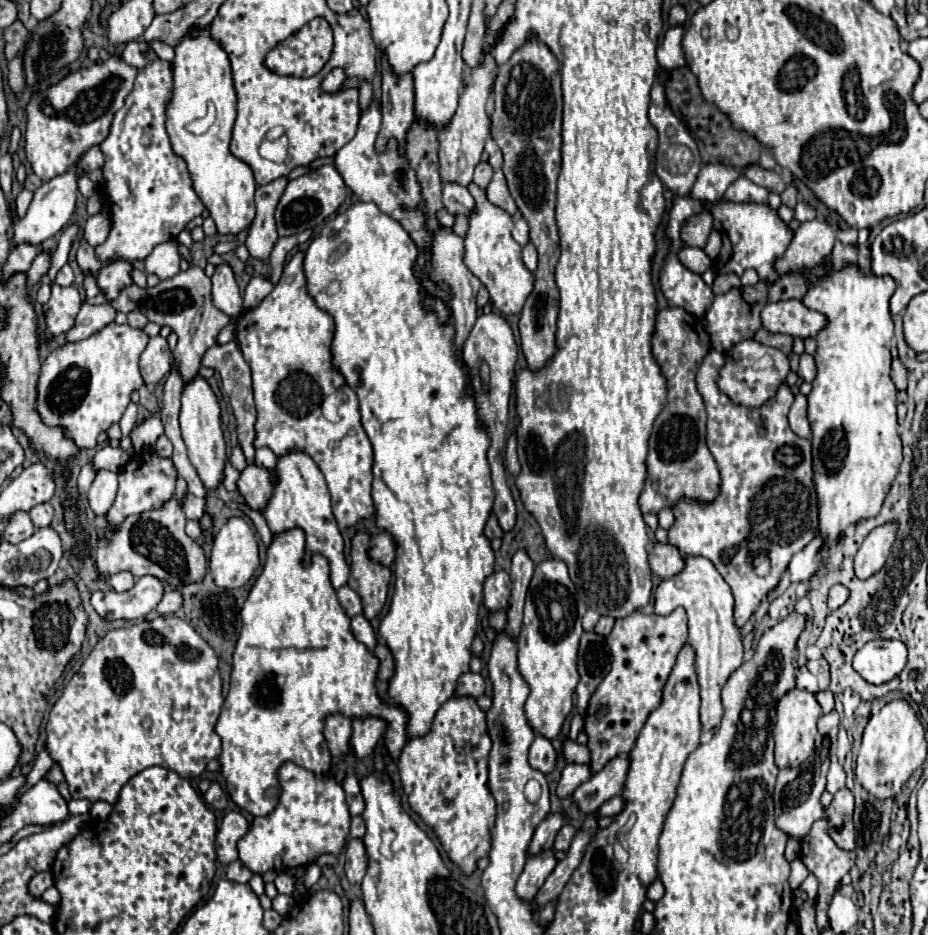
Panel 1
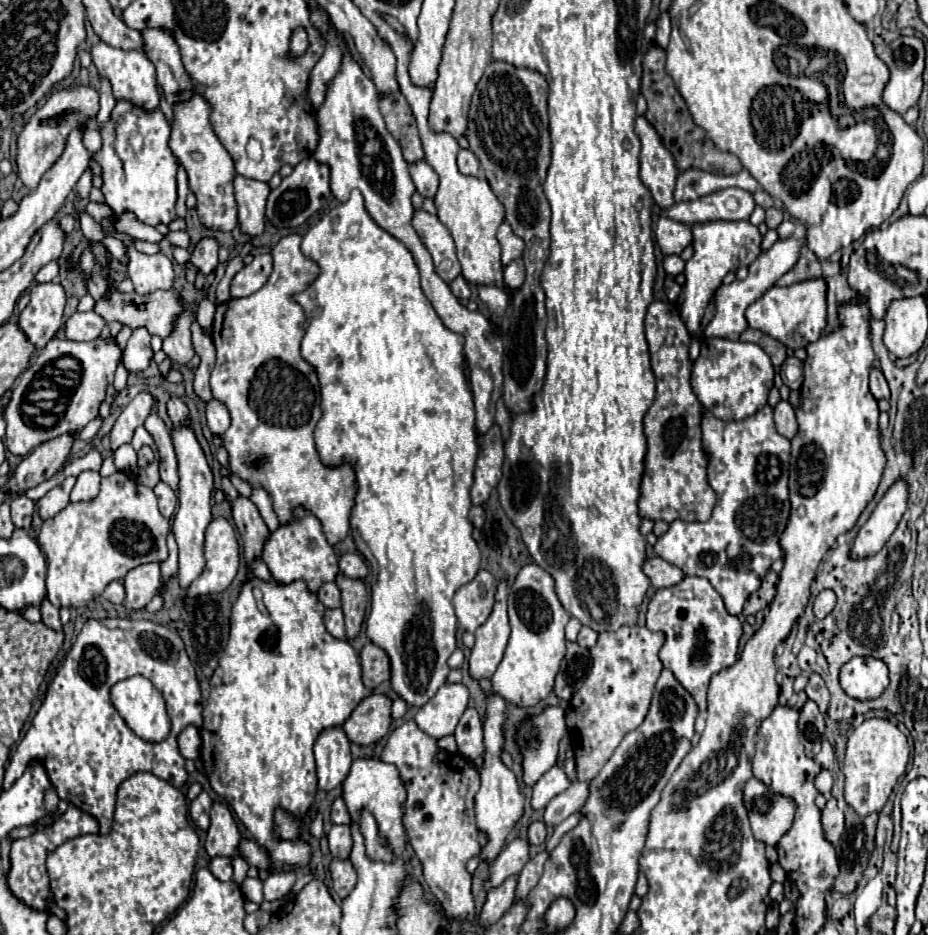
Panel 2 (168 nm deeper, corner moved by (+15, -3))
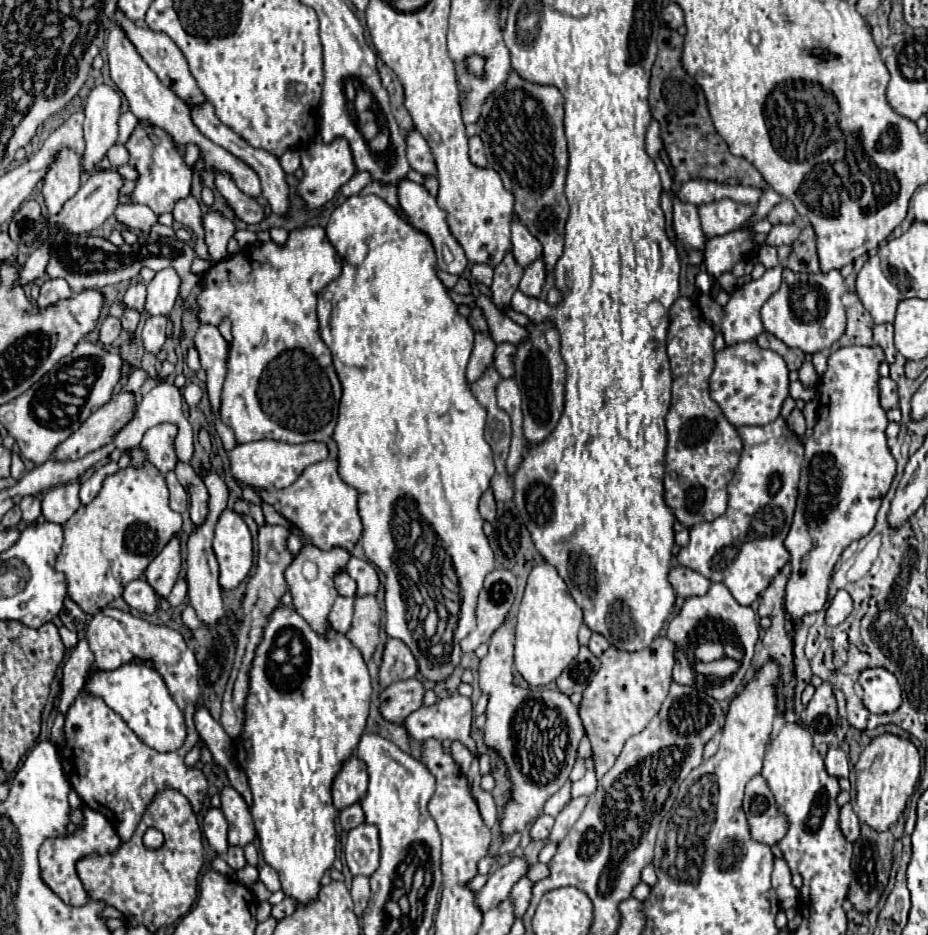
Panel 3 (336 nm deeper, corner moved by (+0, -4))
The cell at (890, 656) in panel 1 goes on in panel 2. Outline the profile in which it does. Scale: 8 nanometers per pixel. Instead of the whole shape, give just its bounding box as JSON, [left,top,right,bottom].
[840,657,888,699]

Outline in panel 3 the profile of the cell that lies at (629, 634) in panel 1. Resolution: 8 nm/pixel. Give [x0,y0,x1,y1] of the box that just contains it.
[579,636,675,778]

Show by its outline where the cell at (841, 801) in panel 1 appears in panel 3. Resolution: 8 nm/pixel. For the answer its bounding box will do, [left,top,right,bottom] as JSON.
[839,804,859,842]

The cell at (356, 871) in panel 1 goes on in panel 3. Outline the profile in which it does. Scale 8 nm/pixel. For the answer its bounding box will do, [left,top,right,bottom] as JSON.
[351,876,371,916]

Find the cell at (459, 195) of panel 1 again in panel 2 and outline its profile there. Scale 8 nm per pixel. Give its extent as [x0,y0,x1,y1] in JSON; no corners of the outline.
[408,163,438,199]

